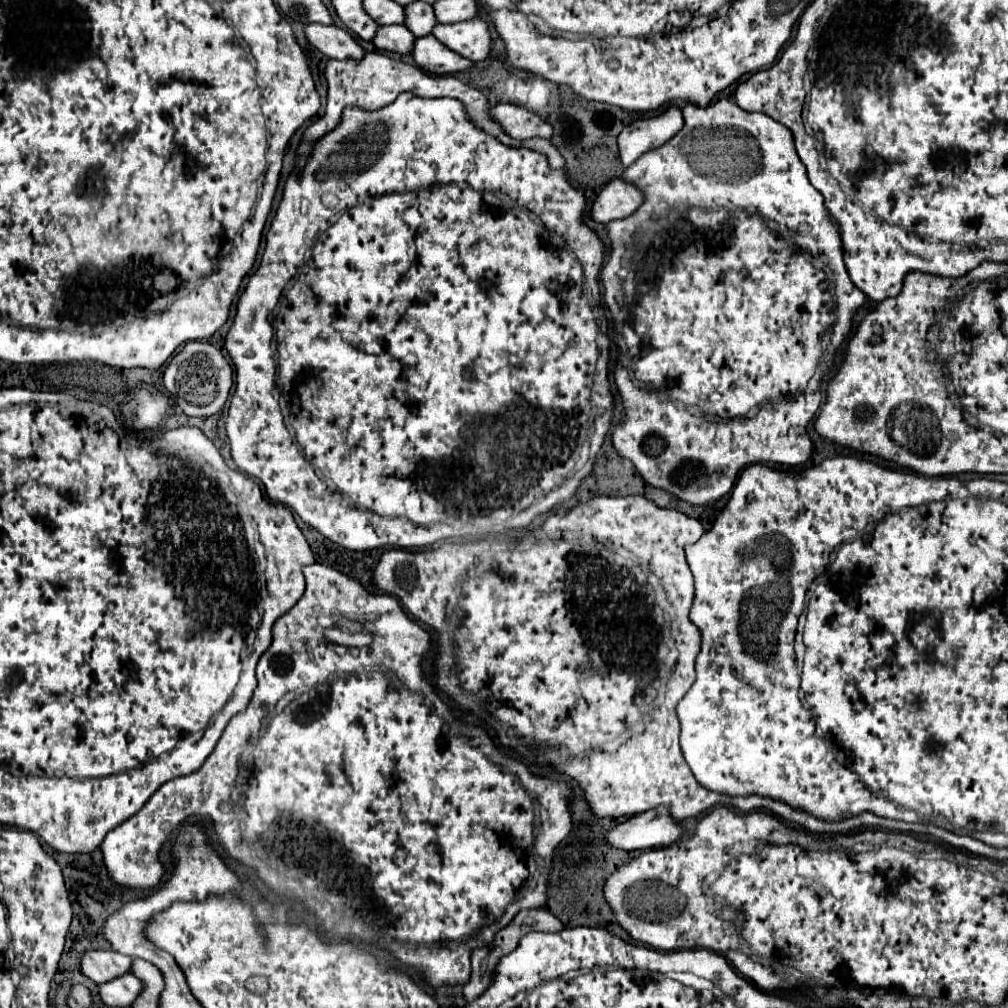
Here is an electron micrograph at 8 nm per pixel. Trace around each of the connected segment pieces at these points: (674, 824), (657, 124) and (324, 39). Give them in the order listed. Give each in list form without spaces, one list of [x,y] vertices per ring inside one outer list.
[[[658,806],[618,824],[606,834],[606,840],[616,848],[646,850],[668,846],[682,838],[682,834],[682,824],[676,818],[670,818],[670,810],[666,810],[666,806]]]
[[[668,106],[652,118],[634,120],[618,136],[620,160],[624,166],[634,164],[644,152],[662,146],[684,126],[680,106]]]
[[[310,24],[306,26],[308,42],[318,48],[322,54],[334,60],[364,58],[362,46],[352,38],[352,34],[340,26],[324,26],[324,24]]]

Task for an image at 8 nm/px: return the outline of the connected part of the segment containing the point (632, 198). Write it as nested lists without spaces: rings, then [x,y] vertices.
[[[622,178],[612,180],[596,198],[592,206],[592,218],[598,224],[608,224],[614,220],[628,218],[642,204],[642,190],[622,182]]]

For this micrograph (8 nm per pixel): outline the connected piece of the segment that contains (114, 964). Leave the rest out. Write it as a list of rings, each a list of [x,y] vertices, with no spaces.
[[[92,950],[86,952],[82,958],[82,972],[88,978],[92,978],[96,984],[104,984],[114,978],[120,978],[122,974],[128,974],[130,966],[132,966],[132,958],[114,952]]]

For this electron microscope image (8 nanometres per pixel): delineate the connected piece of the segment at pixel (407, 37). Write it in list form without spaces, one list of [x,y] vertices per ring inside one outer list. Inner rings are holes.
[[[380,26],[376,38],[372,40],[378,50],[398,52],[398,54],[412,54],[414,52],[414,34],[406,30],[406,26]]]

